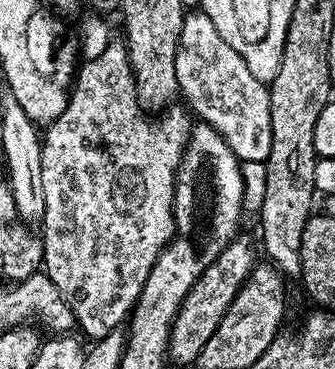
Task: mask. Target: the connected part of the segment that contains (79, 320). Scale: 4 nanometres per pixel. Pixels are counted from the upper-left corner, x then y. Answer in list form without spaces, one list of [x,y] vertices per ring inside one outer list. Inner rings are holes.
[[[110,41],[109,46],[107,48],[103,48],[103,52],[98,56],[98,58],[90,58],[84,64],[86,66],[83,67],[82,70],[80,67],[79,73],[76,75],[75,89],[72,91],[69,103],[67,104],[67,108],[60,116],[58,116],[57,119],[55,119],[55,121],[48,123],[46,130],[49,131],[44,131],[43,134],[43,141],[41,143],[41,171],[43,172],[43,200],[45,201],[45,216],[39,233],[41,235],[41,242],[43,245],[45,245],[45,260],[43,263],[44,273],[49,275],[50,280],[52,280],[52,282],[55,284],[55,288],[59,288],[59,292],[63,296],[63,300],[71,308],[73,319],[76,322],[76,325],[79,327],[79,330],[81,326],[82,332],[80,331],[80,333],[84,335],[86,339],[89,337],[89,340],[96,340],[102,338],[103,336],[107,336],[112,332],[112,330],[118,329],[118,327],[120,327],[122,323],[124,323],[126,319],[132,315],[133,308],[136,306],[137,301],[139,300],[139,296],[143,292],[143,284],[147,284],[147,276],[151,270],[155,268],[155,260],[159,260],[159,256],[163,253],[163,251],[165,251],[166,246],[168,246],[170,240],[173,239],[173,235],[177,232],[175,216],[173,215],[173,188],[177,184],[177,167],[180,166],[181,158],[185,155],[185,149],[189,143],[189,132],[191,129],[191,121],[189,122],[189,118],[191,119],[191,114],[184,105],[174,104],[168,107],[168,109],[166,109],[164,113],[160,115],[160,118],[162,117],[161,122],[152,122],[152,120],[149,119],[152,117],[150,117],[146,111],[141,109],[141,104],[137,99],[137,85],[133,79],[133,69],[129,63],[129,52],[124,41]]]

